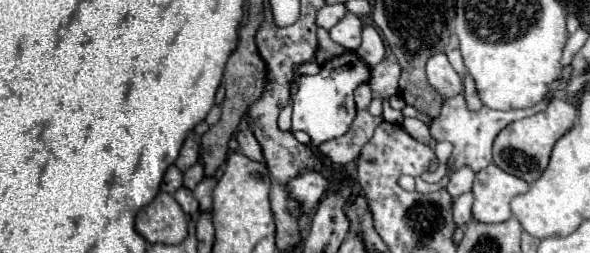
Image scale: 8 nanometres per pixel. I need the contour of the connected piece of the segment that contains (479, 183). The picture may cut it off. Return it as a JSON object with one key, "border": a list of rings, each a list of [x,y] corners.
{"border":[[[490,164],[486,170],[478,170],[474,178],[474,206],[472,216],[480,222],[506,222],[510,212],[510,200],[518,194],[524,194],[530,186],[512,174],[506,174],[502,168]]]}

